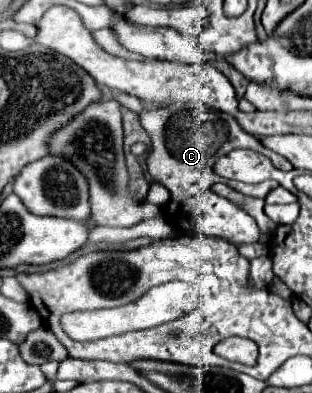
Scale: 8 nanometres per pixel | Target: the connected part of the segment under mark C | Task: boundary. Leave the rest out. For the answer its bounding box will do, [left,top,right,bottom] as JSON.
[140,102,290,244]

